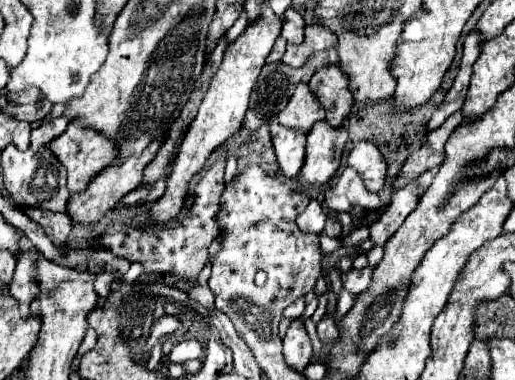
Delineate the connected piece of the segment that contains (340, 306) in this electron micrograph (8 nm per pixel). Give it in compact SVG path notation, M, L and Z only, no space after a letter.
M341 289L339 299L337 299L337 317L335 317L335 321L341 321L341 317L353 307L353 303L355 303L355 297L349 291Z

